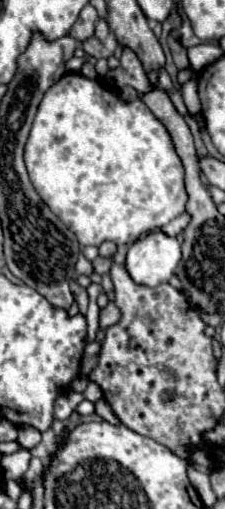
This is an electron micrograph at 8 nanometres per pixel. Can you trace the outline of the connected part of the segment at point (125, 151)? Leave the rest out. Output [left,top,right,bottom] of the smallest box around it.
[24,74,188,246]

